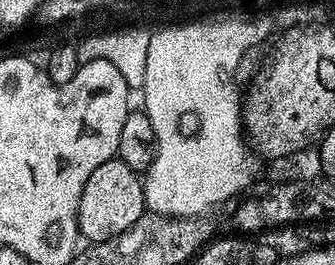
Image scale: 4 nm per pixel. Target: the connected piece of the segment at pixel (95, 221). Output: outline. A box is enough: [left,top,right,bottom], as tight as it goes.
[75,158,144,242]

